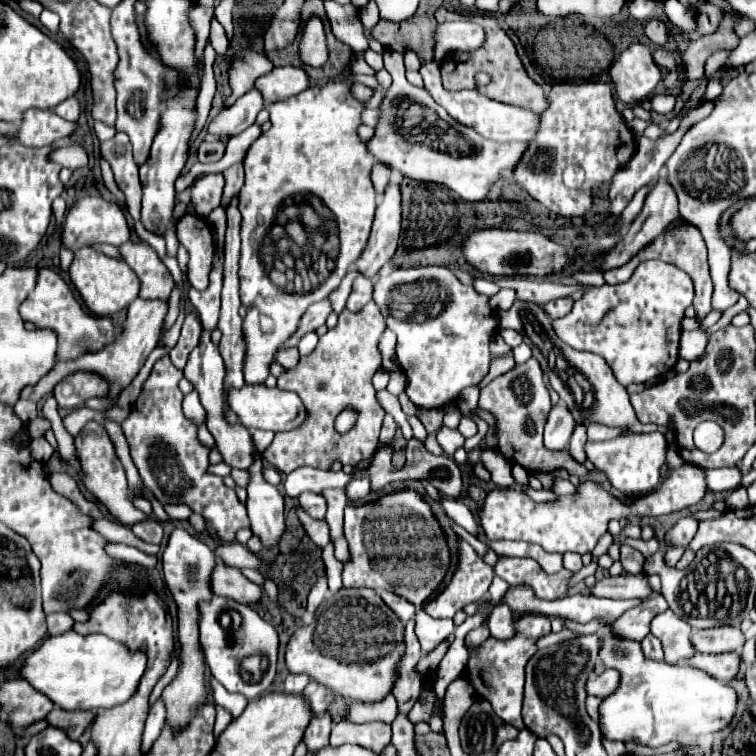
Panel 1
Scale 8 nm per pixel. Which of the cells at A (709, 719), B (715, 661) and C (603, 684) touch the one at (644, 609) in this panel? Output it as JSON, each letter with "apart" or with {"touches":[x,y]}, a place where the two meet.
{"A":{"touches":[623,637]},"B":"apart","C":"apart"}

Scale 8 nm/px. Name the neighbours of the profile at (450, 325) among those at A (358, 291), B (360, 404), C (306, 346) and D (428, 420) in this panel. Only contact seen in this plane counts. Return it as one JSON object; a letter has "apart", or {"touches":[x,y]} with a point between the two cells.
{"A":{"touches":[372,290]},"B":{"touches":[380,313]},"C":"apart","D":{"touches":[434,408]}}

